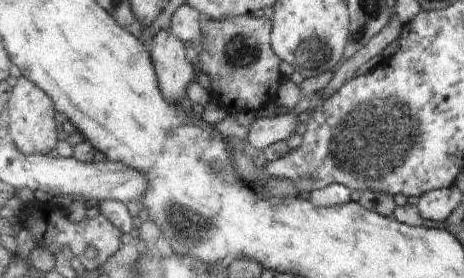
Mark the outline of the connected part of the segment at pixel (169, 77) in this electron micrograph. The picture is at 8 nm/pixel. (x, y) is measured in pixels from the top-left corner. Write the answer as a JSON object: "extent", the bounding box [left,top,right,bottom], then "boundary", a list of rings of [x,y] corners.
{"extent":[151,28,196,102],"boundary":[[[168,28],[156,32],[151,45],[160,91],[168,102],[177,102],[187,92],[196,74],[192,63],[186,59],[184,42]]]}

